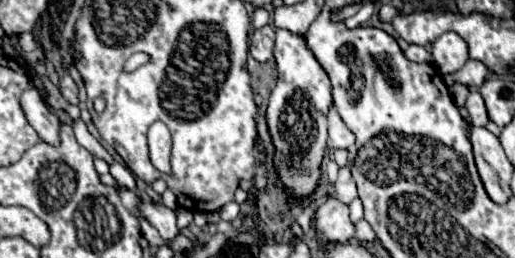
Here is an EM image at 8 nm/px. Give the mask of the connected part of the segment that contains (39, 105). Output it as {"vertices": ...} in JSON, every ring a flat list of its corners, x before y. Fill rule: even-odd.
{"vertices":[[29,87,21,93,21,109,25,111,25,117,29,125,37,131,37,135,51,143,57,145,57,125,59,119,47,109,43,99,39,97,39,91,35,87]]}

